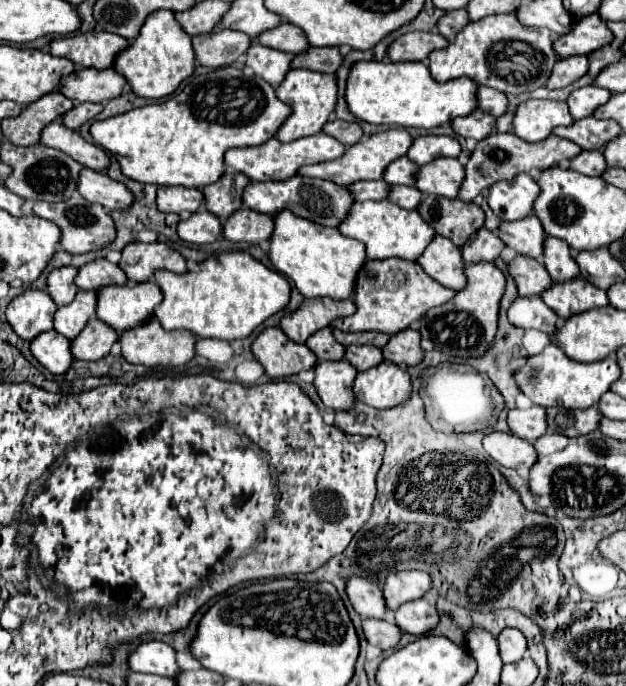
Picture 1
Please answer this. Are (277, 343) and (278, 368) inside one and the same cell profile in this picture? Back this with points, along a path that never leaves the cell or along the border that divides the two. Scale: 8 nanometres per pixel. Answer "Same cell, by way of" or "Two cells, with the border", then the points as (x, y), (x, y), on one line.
Same cell, by way of (273, 357)

